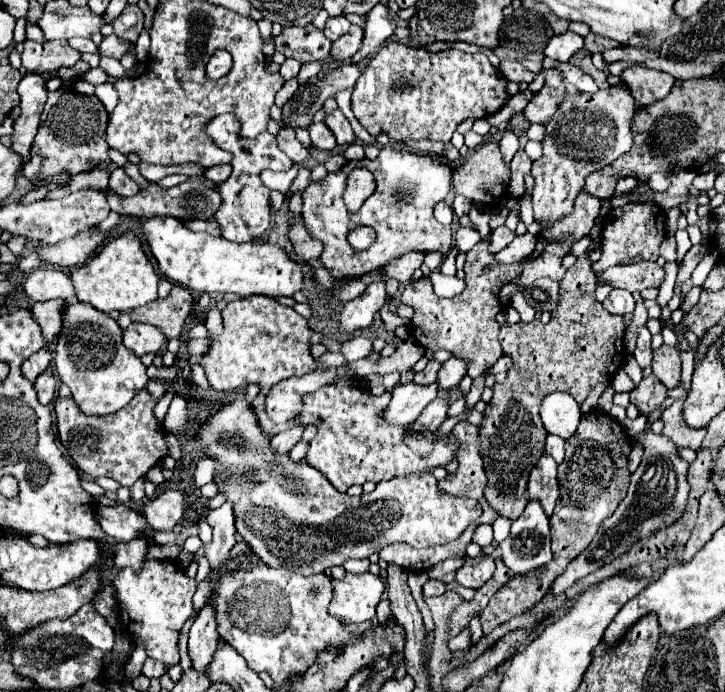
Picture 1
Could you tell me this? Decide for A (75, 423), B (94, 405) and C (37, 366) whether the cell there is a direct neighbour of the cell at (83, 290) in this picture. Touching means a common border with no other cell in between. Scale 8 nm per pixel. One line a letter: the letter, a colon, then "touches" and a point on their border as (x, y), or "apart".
A: apart
B: touches (93, 306)
C: apart

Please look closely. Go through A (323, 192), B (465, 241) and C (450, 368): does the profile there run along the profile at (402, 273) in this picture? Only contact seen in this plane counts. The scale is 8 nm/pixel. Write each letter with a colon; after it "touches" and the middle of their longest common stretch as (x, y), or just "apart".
A: touches (392, 259)
B: apart
C: apart

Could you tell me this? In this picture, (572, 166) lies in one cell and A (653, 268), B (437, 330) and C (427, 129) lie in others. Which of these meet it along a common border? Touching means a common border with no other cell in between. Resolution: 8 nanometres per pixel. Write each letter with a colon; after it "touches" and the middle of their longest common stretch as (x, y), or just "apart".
A: apart
B: touches (569, 213)
C: apart

